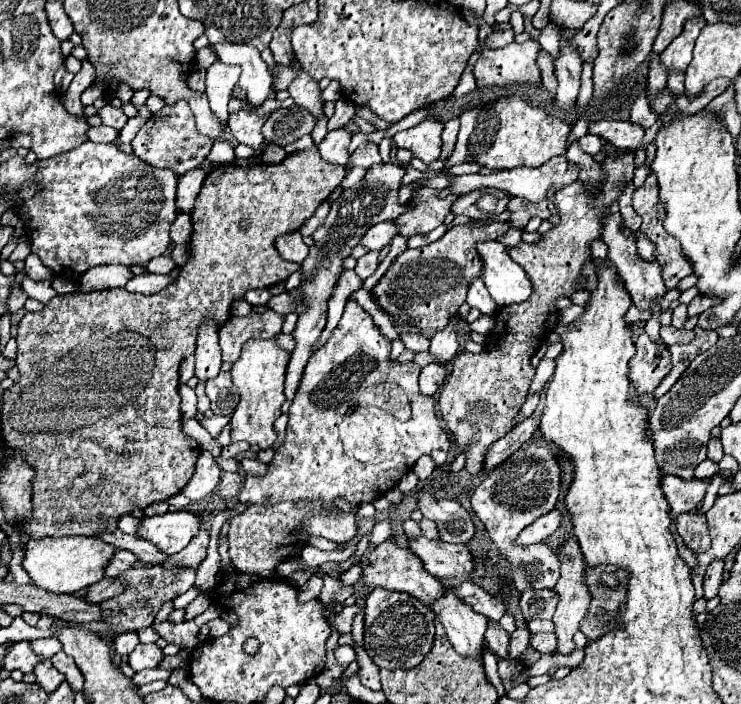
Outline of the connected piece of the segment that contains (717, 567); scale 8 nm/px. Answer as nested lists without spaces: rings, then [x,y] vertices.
[[[724,560],[712,562],[706,570],[706,580],[704,580],[704,598],[710,600],[712,596],[718,594],[718,588],[722,584],[722,570],[724,570]]]

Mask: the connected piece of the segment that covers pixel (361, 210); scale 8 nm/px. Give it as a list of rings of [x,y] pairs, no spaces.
[[[390,162],[372,166],[372,170],[368,170],[366,176],[356,186],[344,190],[342,196],[332,202],[326,222],[312,234],[316,246],[310,248],[310,254],[300,264],[302,266],[300,290],[304,294],[302,302],[306,304],[306,310],[298,316],[298,324],[292,332],[296,346],[290,352],[290,360],[286,366],[286,382],[284,382],[286,390],[284,392],[286,392],[286,398],[290,402],[294,400],[294,394],[302,382],[306,362],[314,354],[312,348],[318,342],[318,338],[326,326],[326,310],[328,310],[326,304],[332,296],[332,288],[336,284],[338,274],[344,270],[342,260],[346,256],[350,256],[352,246],[356,246],[360,242],[360,234],[364,234],[364,230],[368,230],[368,226],[372,226],[376,222],[384,222],[384,220],[394,220],[406,208],[406,206],[398,204],[398,188],[400,188],[402,176],[404,176],[404,168],[394,166]]]

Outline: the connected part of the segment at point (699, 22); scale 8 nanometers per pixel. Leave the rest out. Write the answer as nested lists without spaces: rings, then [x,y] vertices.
[[[692,18],[690,22],[686,22],[684,32],[660,54],[660,60],[666,66],[668,74],[670,72],[686,72],[688,64],[692,62],[694,42],[704,26],[706,26],[704,18]]]

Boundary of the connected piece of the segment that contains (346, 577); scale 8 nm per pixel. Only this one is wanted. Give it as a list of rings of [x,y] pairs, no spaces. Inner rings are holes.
[[[357,564],[344,572],[340,579],[345,585],[354,585],[360,579],[361,572],[362,568]]]

